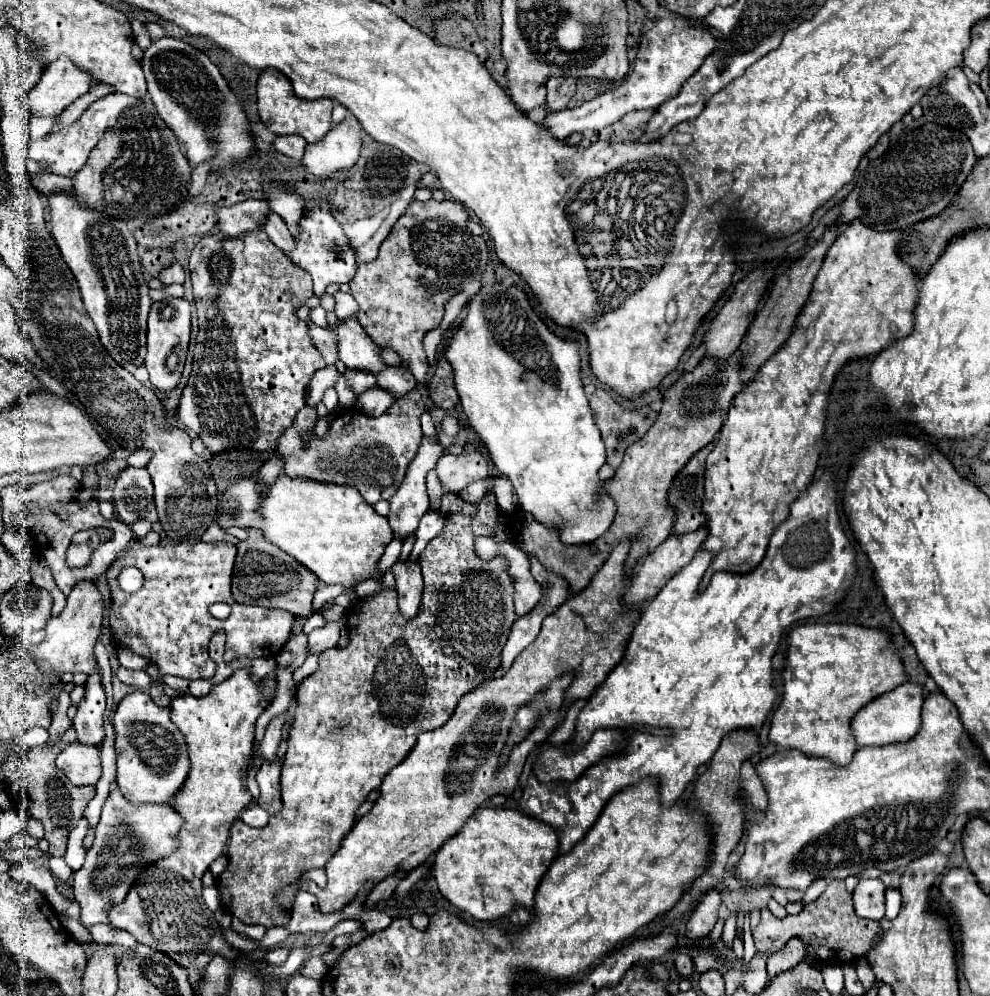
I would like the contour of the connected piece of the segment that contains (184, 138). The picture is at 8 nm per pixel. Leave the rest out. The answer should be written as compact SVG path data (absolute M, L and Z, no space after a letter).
M160 38L144 50L140 64L142 64L144 76L148 82L148 98L154 102L160 118L170 126L170 130L174 130L176 138L180 140L180 144L186 150L188 162L200 164L200 162L210 160L214 170L216 170L216 168L226 166L226 164L244 162L252 156L254 140L248 134L250 122L242 110L242 104L238 102L238 98L230 90L228 82L222 78L220 70L210 62L210 58L206 54L202 54L200 50L192 48L190 44L186 44L182 40Z

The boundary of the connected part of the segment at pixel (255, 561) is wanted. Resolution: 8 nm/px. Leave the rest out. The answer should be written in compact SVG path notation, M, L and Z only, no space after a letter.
M250 528L248 540L238 544L238 556L232 574L232 598L238 604L280 608L294 616L308 618L312 614L312 596L316 592L316 582L318 578L306 570L306 566L268 542L258 528Z

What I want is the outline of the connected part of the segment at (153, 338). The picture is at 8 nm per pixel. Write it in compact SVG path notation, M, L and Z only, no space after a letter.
M166 298L166 302L154 302L148 316L148 354L146 354L146 370L150 374L150 382L162 390L170 392L182 374L186 352L190 340L190 302L184 298Z

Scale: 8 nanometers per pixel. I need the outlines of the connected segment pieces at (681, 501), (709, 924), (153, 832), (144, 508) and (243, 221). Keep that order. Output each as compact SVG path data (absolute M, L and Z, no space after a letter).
M708 444L704 450L700 450L682 470L682 474L674 480L674 486L670 488L670 504L676 508L676 522L674 532L684 534L698 530L706 516L702 514L702 500L704 500L704 462L708 452L714 448L714 444Z
M708 890L694 908L690 920L686 922L686 936L690 940L696 940L710 934L718 920L718 910L720 910L720 894L718 890Z
M112 786L110 796L104 802L102 818L96 826L96 838L86 854L84 866L74 874L72 892L80 904L80 922L90 928L100 922L108 922L108 912L114 904L124 902L126 894L138 880L138 872L162 858L168 858L178 848L178 834L182 828L182 816L172 804L146 804L134 806L122 798L118 786Z
M126 468L116 480L112 492L112 502L122 522L134 524L136 520L158 520L154 506L154 488L146 468Z
M254 198L234 204L230 208L220 208L218 210L218 230L226 238L240 236L248 230L260 228L266 222L270 212L272 210L270 210L268 202L254 200Z

